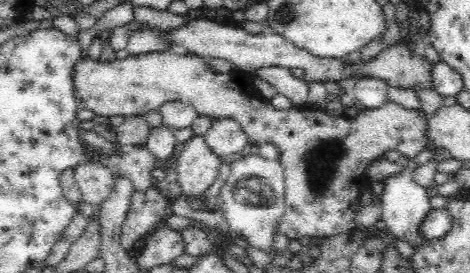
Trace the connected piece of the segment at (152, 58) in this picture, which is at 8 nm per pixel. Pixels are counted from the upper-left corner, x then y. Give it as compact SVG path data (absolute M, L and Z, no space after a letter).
M168 49L162 52L144 53L138 56L129 56L121 60L100 61L84 56L74 63L72 86L74 96L80 105L92 110L94 115L112 117L112 115L144 116L151 110L159 110L163 103L181 100L186 105L191 105L199 115L215 117L216 120L224 117L233 117L250 143L261 144L274 141L280 149L280 161L286 177L285 202L287 208L279 219L277 231L284 233L295 244L306 237L329 237L357 229L354 226L354 214L360 211L360 196L369 188L370 182L365 171L372 163L383 157L386 151L395 149L401 155L412 159L426 146L426 117L424 110L409 110L389 100L378 108L360 107L354 119L344 118L341 115L326 115L324 110L300 111L289 108L276 110L270 101L264 98L253 84L249 72L240 69L229 74L214 72L204 62L203 58Z

